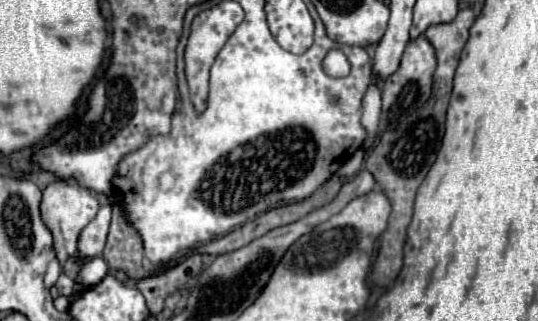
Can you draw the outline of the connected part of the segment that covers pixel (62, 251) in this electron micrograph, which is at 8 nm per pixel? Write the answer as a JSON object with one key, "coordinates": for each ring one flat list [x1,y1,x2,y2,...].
{"coordinates":[[56,180,56,182,48,184,42,190,40,214,42,214,42,220,44,220,46,228,54,236,54,252,56,252,56,258,60,262,60,268,64,266,64,262,68,258,72,258,76,254,76,240,78,240,82,228,96,216,96,212,98,212,96,196,92,192,76,186,76,184,68,184,64,180]]}

